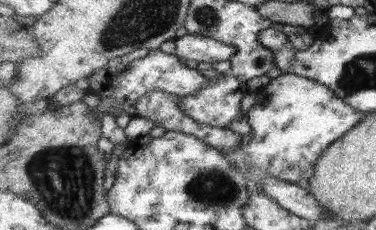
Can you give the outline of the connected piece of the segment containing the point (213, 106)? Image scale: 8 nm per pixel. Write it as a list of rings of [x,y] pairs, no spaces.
[[[230,72],[211,78],[205,88],[193,96],[180,96],[181,109],[200,124],[225,129],[248,118],[241,110],[245,94],[249,94],[246,83]]]

